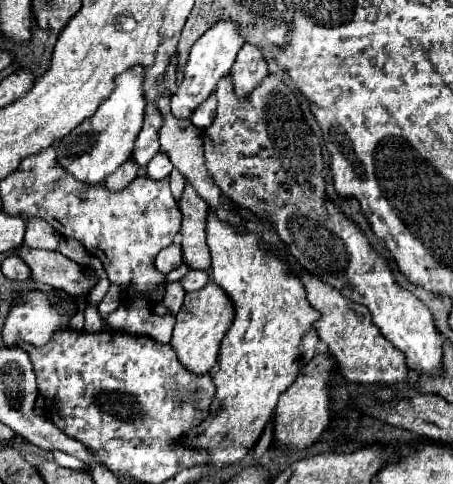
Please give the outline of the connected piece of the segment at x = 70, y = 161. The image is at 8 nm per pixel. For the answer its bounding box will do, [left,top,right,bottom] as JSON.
[57,67,145,185]

